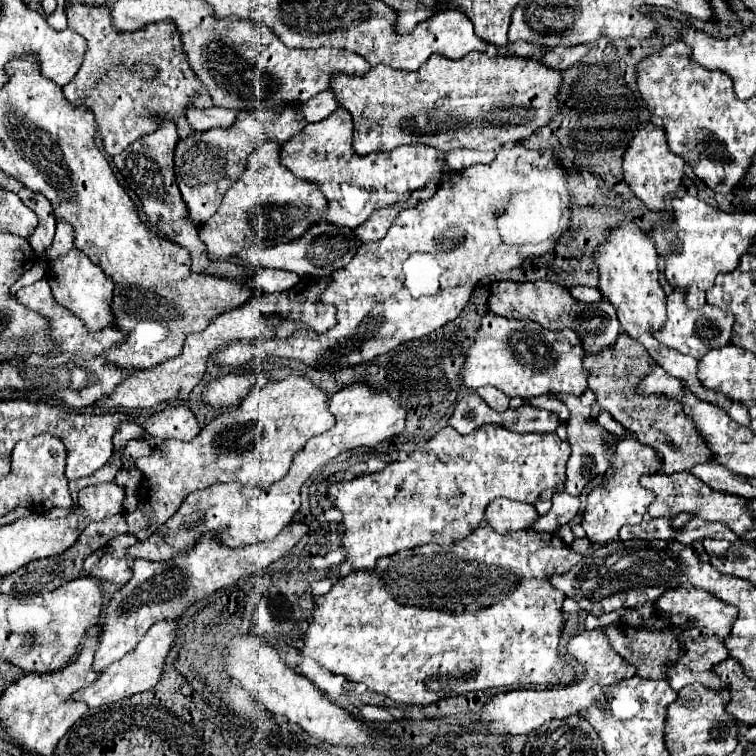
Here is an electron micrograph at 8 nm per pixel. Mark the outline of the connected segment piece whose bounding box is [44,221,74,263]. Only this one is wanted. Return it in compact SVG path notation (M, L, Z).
M58 221L56 223L54 241L48 247L48 251L44 251L46 261L54 263L60 255L66 255L70 249L74 249L74 231L72 231L72 225L64 223L64 221Z

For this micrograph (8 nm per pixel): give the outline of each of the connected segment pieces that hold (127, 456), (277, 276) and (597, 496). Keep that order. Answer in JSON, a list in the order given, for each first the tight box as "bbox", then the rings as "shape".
[{"bbox":[124,439,154,467],"shape":[[[132,439],[132,441],[128,441],[128,445],[124,447],[124,463],[126,463],[126,467],[130,467],[130,463],[134,459],[138,459],[138,457],[152,455],[152,451],[154,449],[152,449],[148,439]]]},{"bbox":[256,269,300,293],"shape":[[[260,269],[256,279],[266,293],[292,289],[300,281],[300,277],[294,271],[282,271],[282,269]]]},{"bbox":[582,439,662,543],"shape":[[[638,439],[630,441],[620,441],[614,445],[616,453],[612,455],[612,467],[604,475],[604,481],[592,489],[586,501],[586,509],[582,513],[582,527],[592,543],[610,543],[618,537],[618,531],[622,525],[638,525],[646,511],[648,505],[652,503],[654,495],[652,491],[646,491],[640,487],[640,477],[646,473],[660,473],[662,471],[662,459],[652,451],[652,447],[644,447],[638,443]]]}]

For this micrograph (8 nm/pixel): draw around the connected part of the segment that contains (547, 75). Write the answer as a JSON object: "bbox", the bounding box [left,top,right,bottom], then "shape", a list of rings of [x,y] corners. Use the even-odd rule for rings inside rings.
{"bbox":[332,51,562,155],"shape":[[[470,51],[458,61],[444,59],[442,55],[430,55],[418,71],[398,71],[388,65],[378,65],[362,77],[336,75],[332,79],[332,89],[338,95],[340,107],[348,109],[354,117],[354,149],[360,155],[392,151],[402,145],[426,145],[440,151],[498,151],[506,143],[528,139],[536,129],[542,129],[552,121],[558,111],[558,91],[562,87],[562,79],[562,71],[556,71],[532,57],[500,57]]]}

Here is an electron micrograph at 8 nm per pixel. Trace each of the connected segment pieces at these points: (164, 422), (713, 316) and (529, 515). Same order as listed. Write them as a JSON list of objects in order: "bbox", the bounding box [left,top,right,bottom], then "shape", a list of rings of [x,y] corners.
[{"bbox":[136,407,200,441],"shape":[[[166,407],[160,413],[154,413],[150,417],[136,417],[136,421],[146,435],[158,437],[162,441],[166,439],[180,439],[180,441],[192,441],[200,433],[200,425],[194,417],[194,413],[188,407]]]},{"bbox":[654,289,734,361],"shape":[[[674,289],[668,297],[668,321],[654,335],[662,345],[700,361],[708,351],[730,345],[732,323],[734,323],[734,319],[730,313],[724,313],[712,305],[704,305],[702,309],[688,309],[684,303],[684,291]]]},{"bbox":[486,499,538,533],"shape":[[[494,499],[486,509],[486,521],[498,533],[530,529],[536,519],[538,511],[534,505],[516,503],[512,499]]]}]

